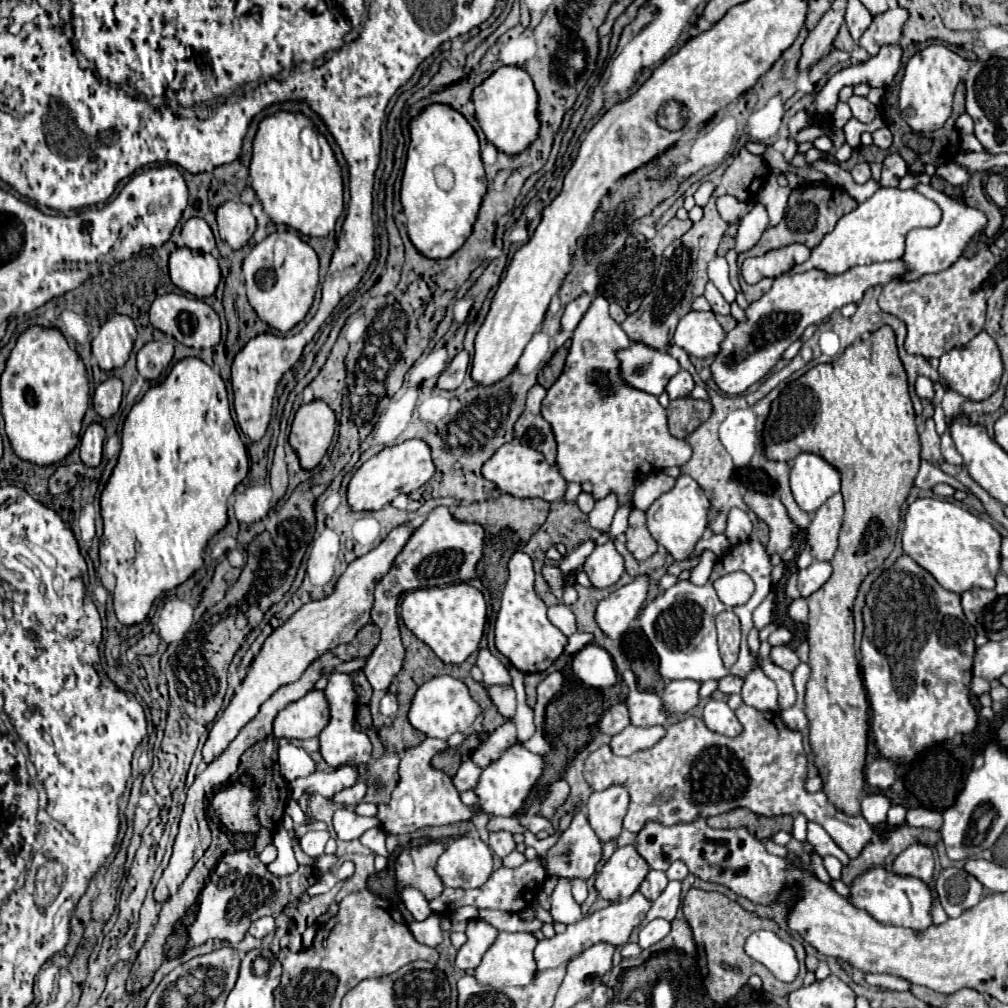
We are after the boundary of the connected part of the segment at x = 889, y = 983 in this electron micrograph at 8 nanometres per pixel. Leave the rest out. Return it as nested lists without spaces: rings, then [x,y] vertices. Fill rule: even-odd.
[[[866,975],[866,981],[870,985],[880,985],[880,987],[888,987],[894,991],[908,991],[910,983],[906,979],[894,977],[894,975]]]

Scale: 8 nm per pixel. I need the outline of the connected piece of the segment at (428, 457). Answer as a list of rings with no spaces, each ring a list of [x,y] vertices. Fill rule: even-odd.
[[[408,439],[392,447],[384,447],[372,459],[362,463],[362,467],[354,473],[348,485],[348,503],[354,511],[382,509],[400,493],[412,493],[430,481],[436,473],[436,465],[432,461],[432,451],[424,439]]]

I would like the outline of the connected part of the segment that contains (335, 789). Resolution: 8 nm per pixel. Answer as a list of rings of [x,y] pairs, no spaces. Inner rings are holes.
[[[342,765],[334,771],[316,771],[308,777],[296,779],[290,783],[290,791],[292,791],[292,799],[300,799],[300,795],[304,791],[308,793],[320,793],[326,799],[332,799],[336,793],[340,793],[342,789],[352,787],[358,781],[358,769],[354,765]]]

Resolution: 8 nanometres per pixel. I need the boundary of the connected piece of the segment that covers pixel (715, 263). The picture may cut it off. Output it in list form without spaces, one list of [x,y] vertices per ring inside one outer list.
[[[714,257],[708,263],[708,277],[728,303],[732,303],[736,299],[736,291],[728,281],[728,263],[726,263],[724,257]]]

